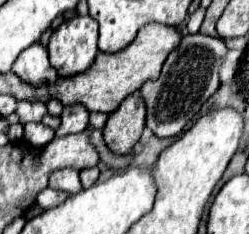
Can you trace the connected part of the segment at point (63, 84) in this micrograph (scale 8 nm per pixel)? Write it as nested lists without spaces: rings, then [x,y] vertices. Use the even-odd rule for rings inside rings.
[[[150,23],[138,31],[136,39],[122,53],[98,53],[90,71],[74,75],[70,79],[60,79],[58,87],[54,87],[54,95],[58,95],[64,105],[82,103],[88,111],[112,113],[128,95],[136,93],[138,87],[142,87],[146,81],[158,79],[166,57],[178,47],[180,41],[182,33],[176,27]]]

